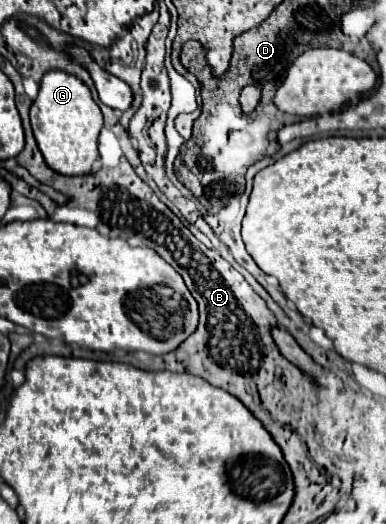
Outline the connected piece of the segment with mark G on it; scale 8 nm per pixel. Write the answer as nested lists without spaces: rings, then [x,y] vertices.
[[[49,70],[43,76],[39,94],[31,104],[31,126],[47,166],[59,174],[87,174],[87,170],[91,170],[99,158],[97,136],[103,126],[103,116],[89,88],[73,74],[67,74],[63,70]]]

